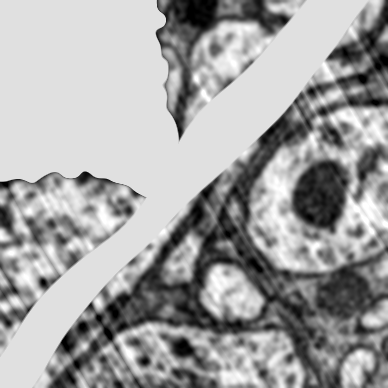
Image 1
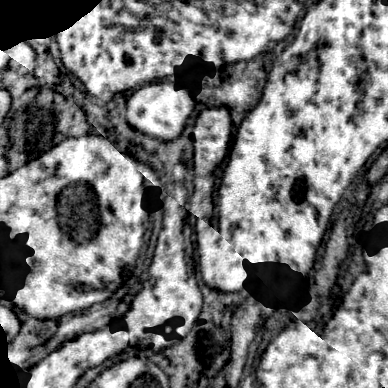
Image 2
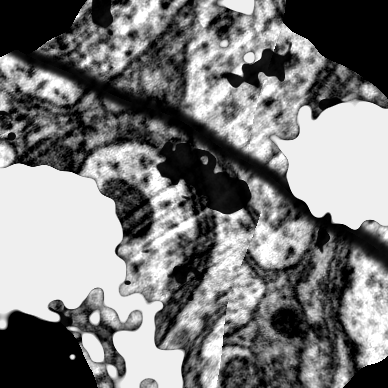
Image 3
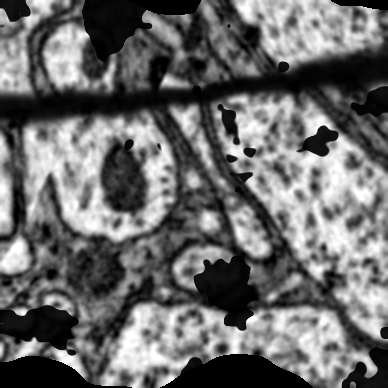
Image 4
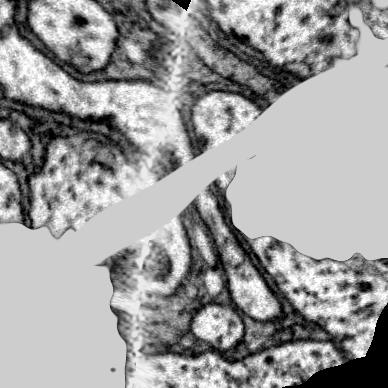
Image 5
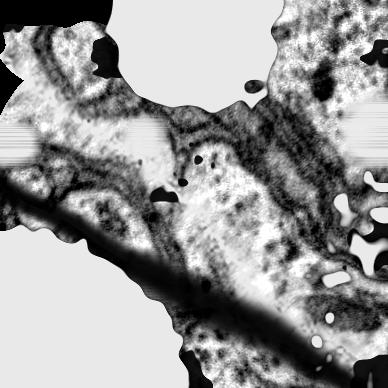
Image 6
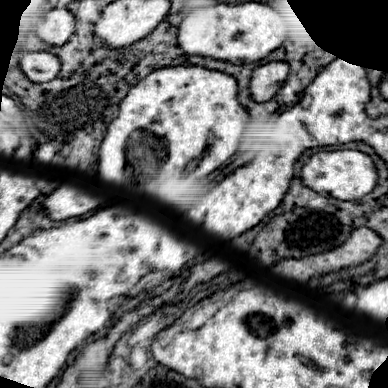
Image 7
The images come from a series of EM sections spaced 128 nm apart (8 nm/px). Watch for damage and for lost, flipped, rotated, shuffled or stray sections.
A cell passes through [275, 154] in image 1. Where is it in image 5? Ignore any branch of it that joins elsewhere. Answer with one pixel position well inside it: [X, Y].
[73, 203]

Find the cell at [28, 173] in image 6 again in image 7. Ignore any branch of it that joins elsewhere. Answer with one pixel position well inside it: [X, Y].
[264, 81]

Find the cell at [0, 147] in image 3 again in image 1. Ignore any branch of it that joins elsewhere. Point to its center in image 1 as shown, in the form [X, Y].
[382, 310]

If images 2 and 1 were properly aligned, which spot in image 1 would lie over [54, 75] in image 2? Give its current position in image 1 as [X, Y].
[315, 365]

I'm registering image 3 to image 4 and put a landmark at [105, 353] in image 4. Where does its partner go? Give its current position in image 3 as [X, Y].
[16, 79]

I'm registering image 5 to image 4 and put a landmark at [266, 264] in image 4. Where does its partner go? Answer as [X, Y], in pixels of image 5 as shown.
[259, 309]

